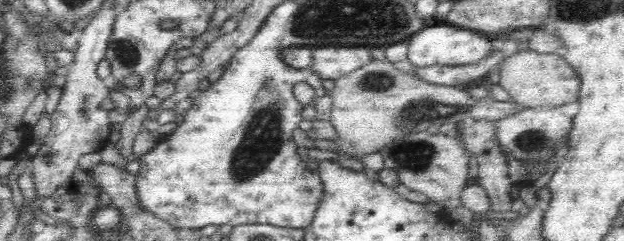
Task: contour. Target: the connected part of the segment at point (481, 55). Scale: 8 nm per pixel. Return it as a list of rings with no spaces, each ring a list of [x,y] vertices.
[[[449,23],[445,25],[427,26],[414,33],[408,40],[408,59],[415,67],[431,67],[431,65],[474,65],[494,53],[491,40],[475,31],[455,29]]]

